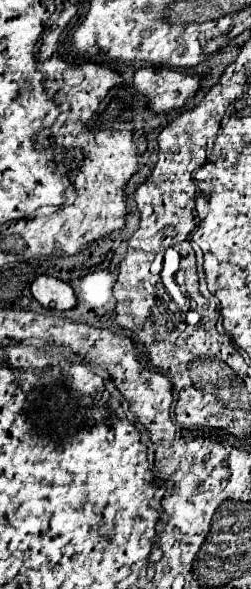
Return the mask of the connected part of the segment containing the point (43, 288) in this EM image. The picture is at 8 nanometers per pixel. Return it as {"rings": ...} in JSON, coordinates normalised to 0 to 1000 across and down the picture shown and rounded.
{"rings":[[[155,469],[124,482],[124,499],[187,526],[283,526],[307,520],[291,489],[211,469]]]}

